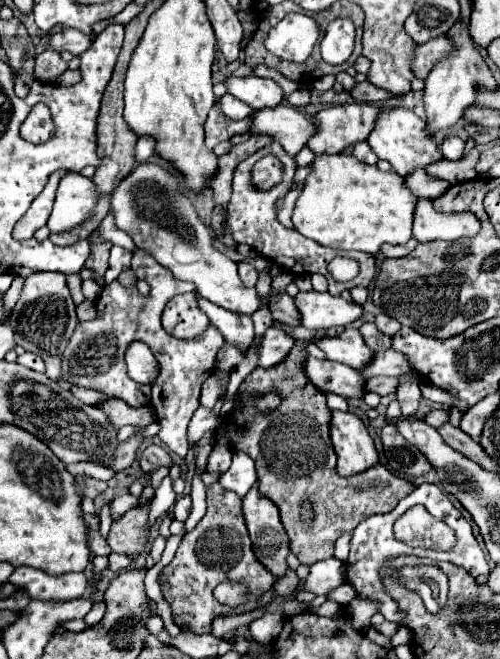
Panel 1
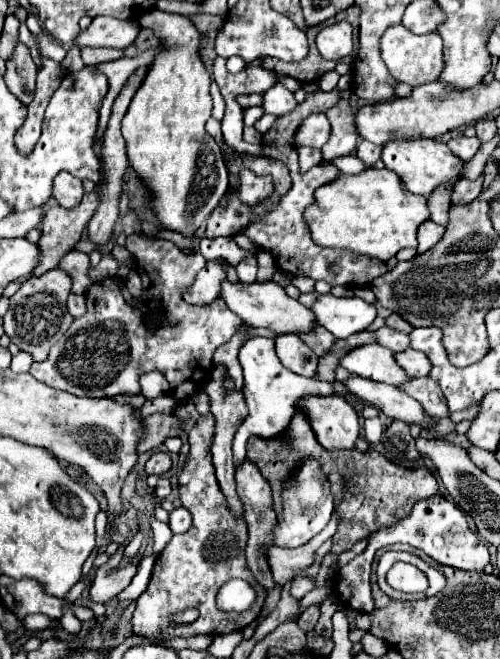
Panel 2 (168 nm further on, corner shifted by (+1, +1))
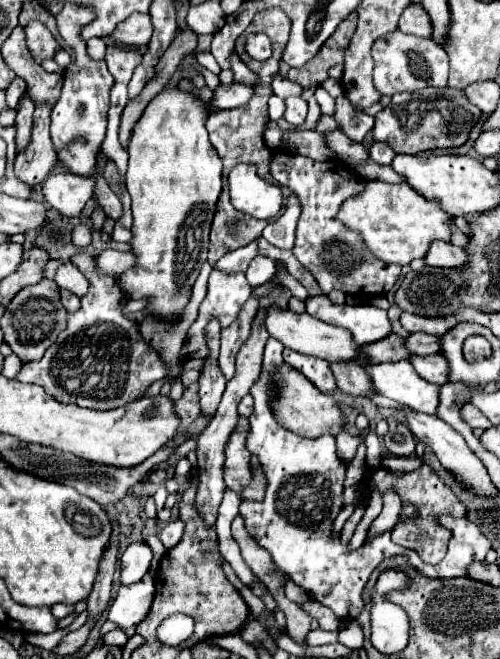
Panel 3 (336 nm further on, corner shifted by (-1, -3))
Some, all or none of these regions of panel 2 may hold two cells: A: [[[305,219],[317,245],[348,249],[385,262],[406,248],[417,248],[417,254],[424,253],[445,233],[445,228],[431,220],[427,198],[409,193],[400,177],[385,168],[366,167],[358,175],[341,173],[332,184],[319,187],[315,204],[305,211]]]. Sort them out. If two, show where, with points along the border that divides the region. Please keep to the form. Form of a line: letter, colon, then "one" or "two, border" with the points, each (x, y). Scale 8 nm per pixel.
A: two, border (430, 220), (426, 220), (417, 229), (417, 247)

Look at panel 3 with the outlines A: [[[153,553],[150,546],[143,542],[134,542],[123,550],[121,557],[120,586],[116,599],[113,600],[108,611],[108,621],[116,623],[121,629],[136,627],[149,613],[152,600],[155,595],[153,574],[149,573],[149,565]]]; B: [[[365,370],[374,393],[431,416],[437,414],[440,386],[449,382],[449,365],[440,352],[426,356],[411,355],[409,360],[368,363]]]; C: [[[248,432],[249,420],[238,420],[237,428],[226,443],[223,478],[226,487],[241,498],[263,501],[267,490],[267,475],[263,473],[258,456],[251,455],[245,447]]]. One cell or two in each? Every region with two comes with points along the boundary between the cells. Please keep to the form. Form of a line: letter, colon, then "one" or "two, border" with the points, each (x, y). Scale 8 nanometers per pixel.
A: two, border (148, 573), (137, 583), (122, 586)
B: two, border (409, 360), (409, 363), (425, 380), (434, 382), (439, 386)
C: two, border (252, 455), (249, 461), (252, 475), (250, 481), (242, 489), (241, 495)

